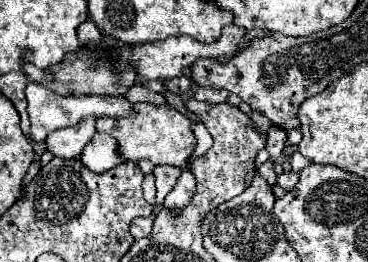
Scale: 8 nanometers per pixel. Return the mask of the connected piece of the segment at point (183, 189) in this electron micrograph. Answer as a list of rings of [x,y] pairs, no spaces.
[[[190,164],[182,168],[182,176],[178,178],[176,186],[172,188],[172,192],[164,198],[164,204],[162,208],[166,208],[170,214],[178,216],[192,200],[194,196],[194,190],[196,190],[196,178],[190,174]]]

